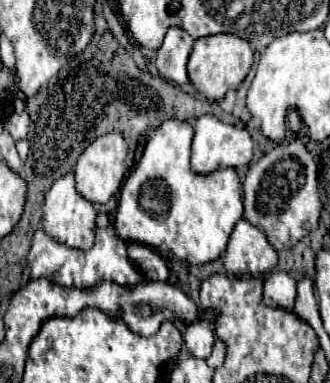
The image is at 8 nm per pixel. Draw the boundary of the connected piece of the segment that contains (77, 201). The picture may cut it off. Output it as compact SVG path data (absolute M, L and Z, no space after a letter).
M67 174L63 178L59 178L51 190L45 196L45 206L43 206L43 230L55 238L57 242L75 248L75 250L89 250L89 246L93 246L95 240L95 208L89 200L85 200L77 190L75 190L75 178L73 174Z

